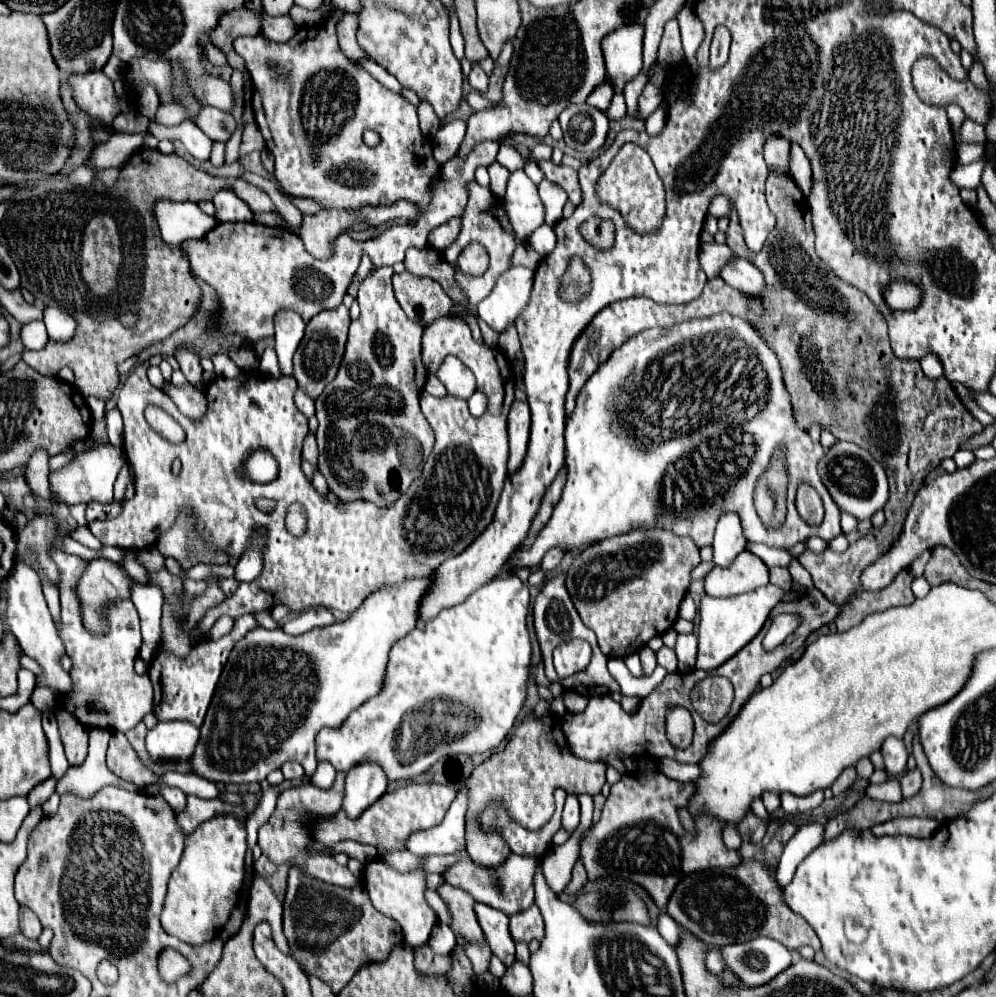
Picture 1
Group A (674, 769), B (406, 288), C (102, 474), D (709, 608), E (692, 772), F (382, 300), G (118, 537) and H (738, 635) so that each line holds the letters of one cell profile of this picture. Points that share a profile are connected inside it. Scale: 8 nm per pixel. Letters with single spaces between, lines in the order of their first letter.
A E
B
C
D H
F
G

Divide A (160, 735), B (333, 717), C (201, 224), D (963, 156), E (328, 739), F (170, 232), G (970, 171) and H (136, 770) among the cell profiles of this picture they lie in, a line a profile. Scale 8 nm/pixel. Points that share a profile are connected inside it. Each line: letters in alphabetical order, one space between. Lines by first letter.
A
B
C F
D
E
G
H

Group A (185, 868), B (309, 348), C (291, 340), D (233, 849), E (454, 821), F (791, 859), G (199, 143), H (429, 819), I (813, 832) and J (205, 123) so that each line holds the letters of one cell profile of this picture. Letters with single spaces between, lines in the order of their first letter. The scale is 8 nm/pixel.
A D
B
C
E
F I
G
H
J

